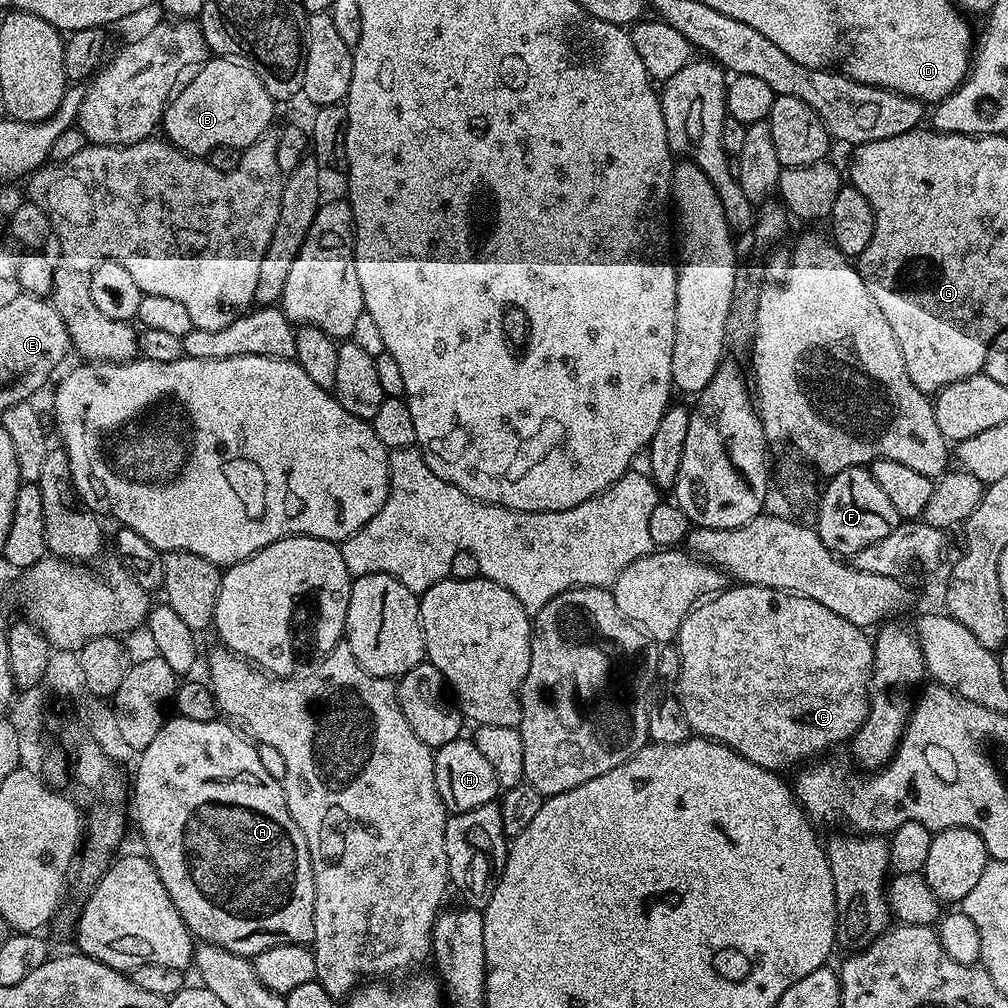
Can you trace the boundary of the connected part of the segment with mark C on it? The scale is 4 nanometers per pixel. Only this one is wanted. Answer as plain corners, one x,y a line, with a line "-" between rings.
740,584
725,587
723,592
705,599
696,605
682,622
680,634
674,643
680,651
680,673
674,681
674,691
680,702
680,709
686,718
689,729
705,740
717,740
733,748
742,758
754,762
763,768
784,770
799,760
808,760
835,744
851,741
853,734
866,722
868,713
868,683
872,673
873,641
865,629
854,626
854,622
846,622
842,614
834,614
834,610
826,610
822,602
814,602
805,596
795,596
792,592
781,592
778,588
760,588
756,584

